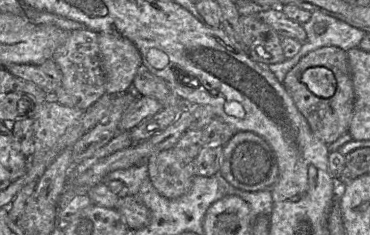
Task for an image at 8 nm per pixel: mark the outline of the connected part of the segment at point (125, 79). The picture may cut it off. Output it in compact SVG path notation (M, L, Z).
M98 33L98 44L106 93L118 95L130 91L142 66L142 57L135 44L125 37L109 33Z

